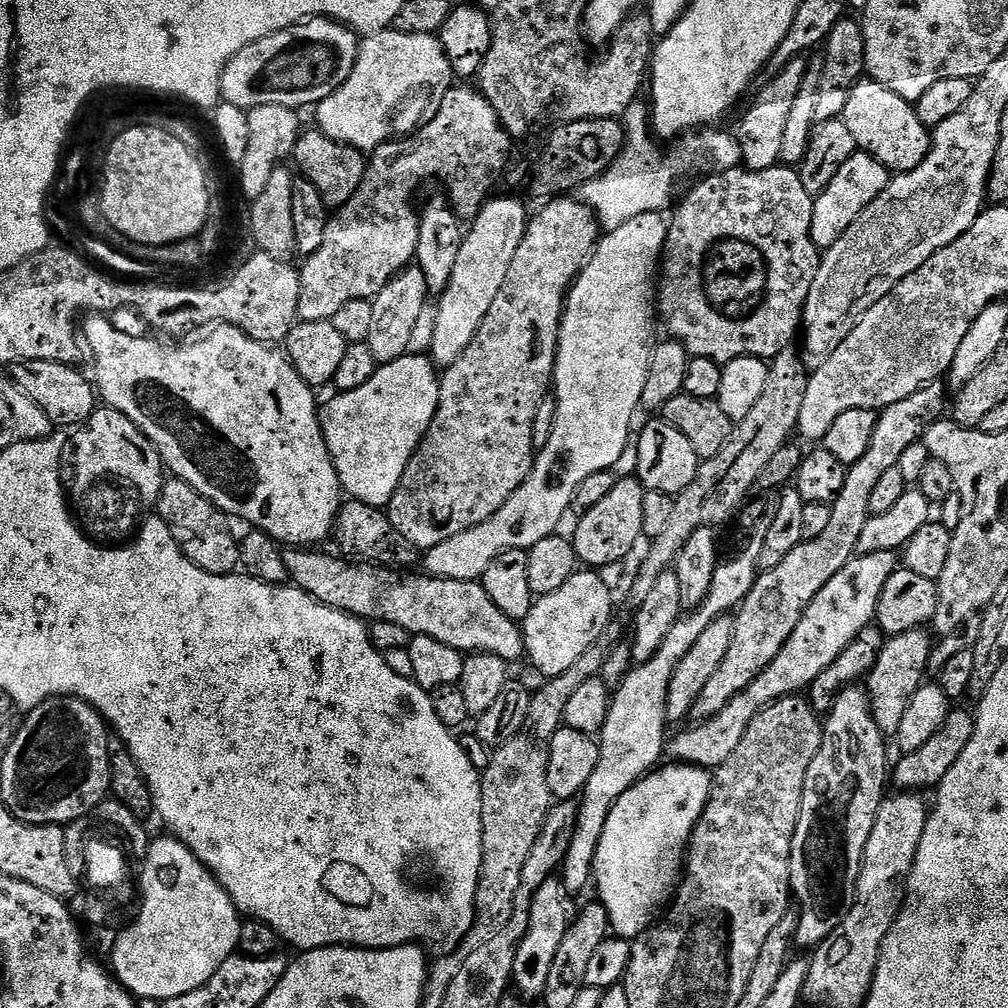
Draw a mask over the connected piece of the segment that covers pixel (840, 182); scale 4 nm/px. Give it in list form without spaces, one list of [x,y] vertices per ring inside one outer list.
[[[857,150],[848,159],[846,166],[842,166],[842,170],[834,174],[834,182],[830,182],[830,186],[826,186],[826,190],[813,201],[811,236],[817,248],[832,248],[834,242],[838,242],[838,238],[842,238],[842,234],[846,234],[849,226],[870,206],[870,202],[874,202],[874,198],[878,198],[878,194],[886,190],[889,179],[889,170],[882,166],[882,162],[878,162],[870,154]]]

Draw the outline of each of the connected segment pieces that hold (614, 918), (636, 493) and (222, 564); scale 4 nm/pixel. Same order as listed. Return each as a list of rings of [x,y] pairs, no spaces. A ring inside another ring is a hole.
[[[679,762],[669,765],[669,768],[660,766],[649,772],[643,780],[630,786],[630,790],[626,790],[618,802],[614,802],[610,818],[606,818],[606,830],[602,830],[602,842],[598,842],[598,854],[592,867],[594,888],[600,891],[599,903],[608,911],[611,931],[620,938],[627,932],[633,932],[638,937],[648,931],[654,924],[652,915],[673,899],[686,868],[686,849],[692,839],[692,832],[712,793],[714,776],[709,769]]]
[[[617,479],[614,490],[598,502],[589,512],[583,513],[576,524],[576,533],[570,539],[576,551],[577,561],[592,570],[601,570],[611,564],[626,561],[632,547],[642,540],[642,508],[644,506],[645,487],[639,479]]]
[[[175,478],[165,479],[164,489],[158,501],[158,514],[170,526],[170,534],[178,542],[184,557],[194,566],[206,570],[212,576],[235,573],[240,565],[238,536],[232,533],[229,517],[213,506],[205,496],[198,494],[194,486]]]

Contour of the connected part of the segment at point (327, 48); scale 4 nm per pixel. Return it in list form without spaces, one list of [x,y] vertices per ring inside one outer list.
[[[302,20],[234,54],[220,76],[220,99],[245,110],[258,106],[303,110],[307,104],[321,104],[350,78],[358,62],[361,43],[357,33],[337,20]]]

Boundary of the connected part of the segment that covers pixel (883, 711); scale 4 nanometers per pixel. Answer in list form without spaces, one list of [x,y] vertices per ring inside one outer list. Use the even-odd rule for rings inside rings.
[[[927,631],[903,632],[887,639],[870,675],[866,680],[866,691],[872,697],[872,713],[874,722],[878,722],[880,731],[895,734],[898,726],[902,726],[902,718],[906,718],[906,706],[910,706],[910,698],[925,683],[928,664],[932,660],[934,640],[927,636]]]

